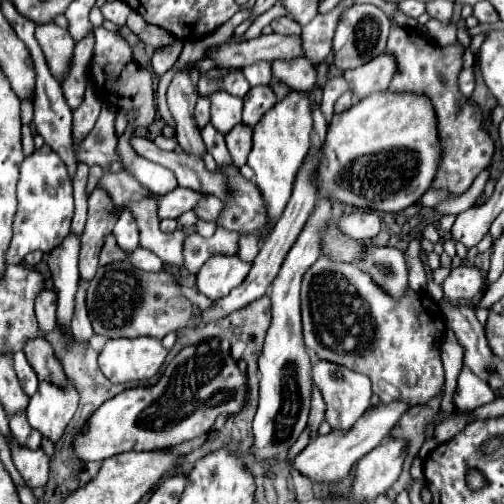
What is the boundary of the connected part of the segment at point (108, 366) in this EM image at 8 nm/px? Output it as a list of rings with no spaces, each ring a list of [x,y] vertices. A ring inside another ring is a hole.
[[[135,338],[135,340],[109,340],[101,352],[99,366],[101,372],[115,384],[123,382],[145,382],[151,380],[163,366],[167,358],[167,350],[161,346],[161,340],[155,338]]]

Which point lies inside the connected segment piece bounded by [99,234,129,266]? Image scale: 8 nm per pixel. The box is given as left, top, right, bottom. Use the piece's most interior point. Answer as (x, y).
(111, 252)

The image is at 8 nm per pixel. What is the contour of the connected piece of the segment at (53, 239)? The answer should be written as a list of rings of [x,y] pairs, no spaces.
[[[47,144],[23,160],[21,178],[17,184],[17,200],[19,208],[13,222],[13,240],[7,250],[9,264],[21,264],[25,254],[35,250],[49,254],[69,234],[73,218],[73,186],[67,176],[67,168],[63,168],[63,162],[51,148],[47,148]]]

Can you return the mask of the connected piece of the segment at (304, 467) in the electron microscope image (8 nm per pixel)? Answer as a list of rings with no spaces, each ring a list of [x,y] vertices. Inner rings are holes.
[[[391,402],[391,404],[379,404],[375,408],[369,408],[369,412],[365,412],[355,428],[351,428],[351,432],[329,432],[327,436],[317,436],[315,440],[309,442],[309,446],[299,452],[293,458],[293,468],[307,476],[313,482],[321,482],[321,484],[331,484],[331,482],[339,482],[343,478],[349,476],[351,466],[363,458],[367,452],[371,452],[383,438],[387,438],[387,432],[391,432],[393,424],[399,420],[399,416],[403,416],[403,412],[409,406],[405,402]]]

